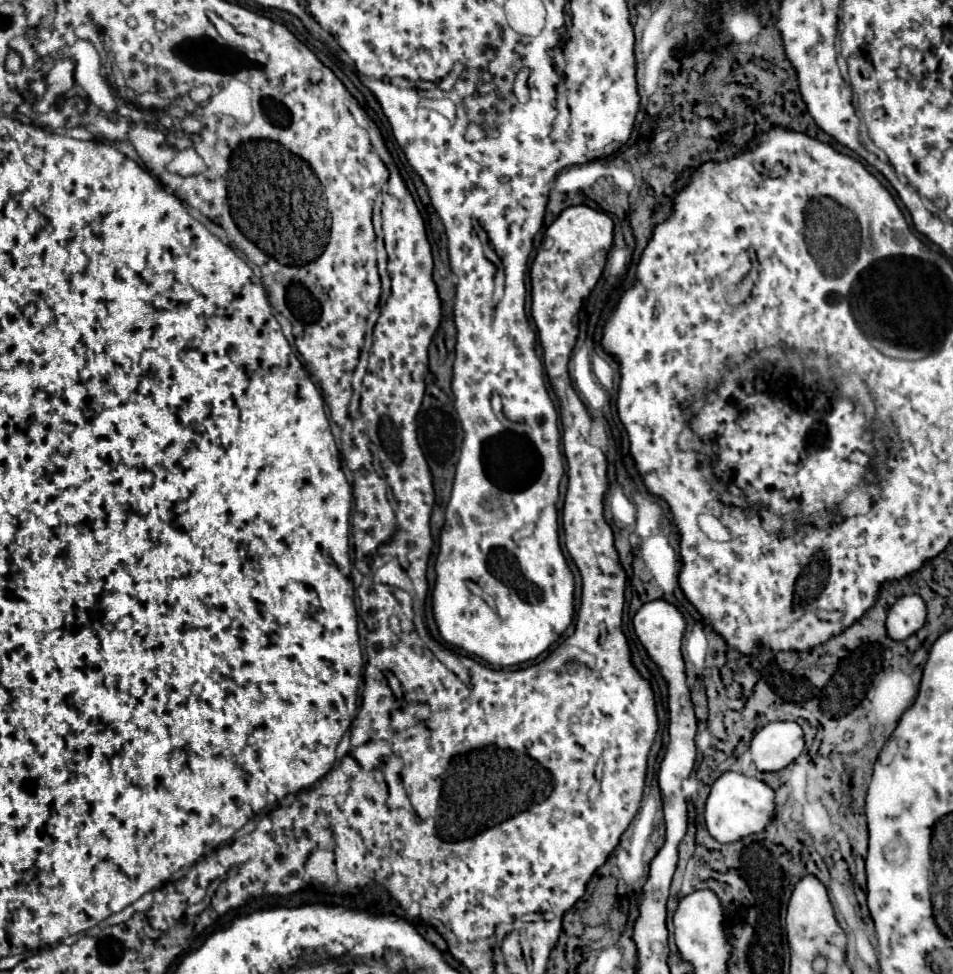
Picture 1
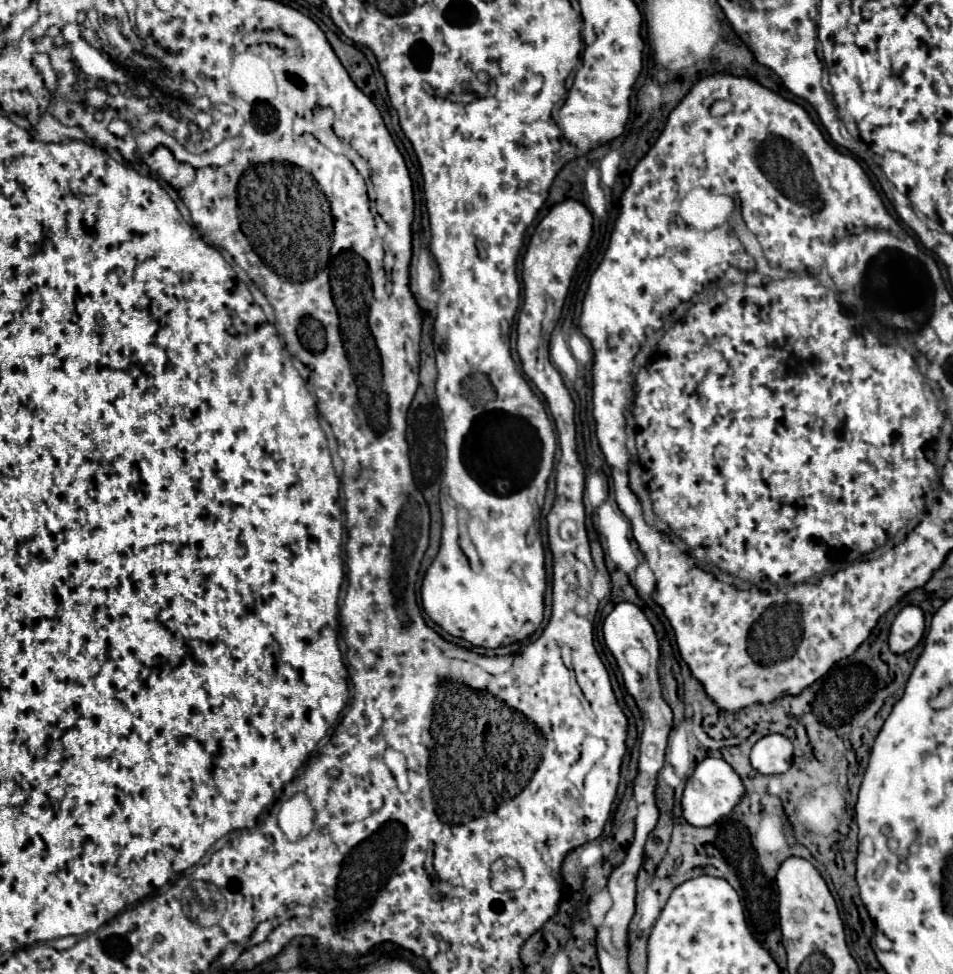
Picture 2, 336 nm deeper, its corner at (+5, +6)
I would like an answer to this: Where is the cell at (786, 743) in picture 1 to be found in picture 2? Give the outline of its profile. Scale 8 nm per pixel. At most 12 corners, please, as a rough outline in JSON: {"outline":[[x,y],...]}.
{"outline":[[779,733],[761,737],[751,765],[763,773],[785,773],[793,745]]}

